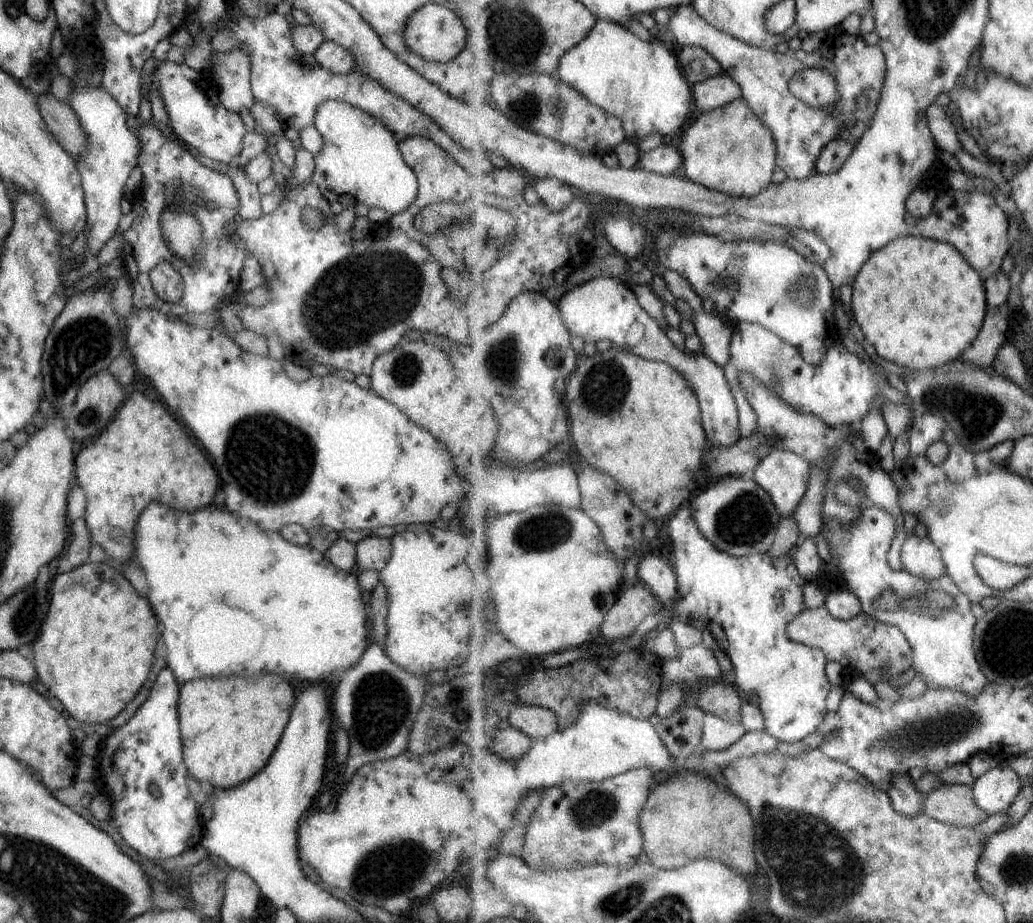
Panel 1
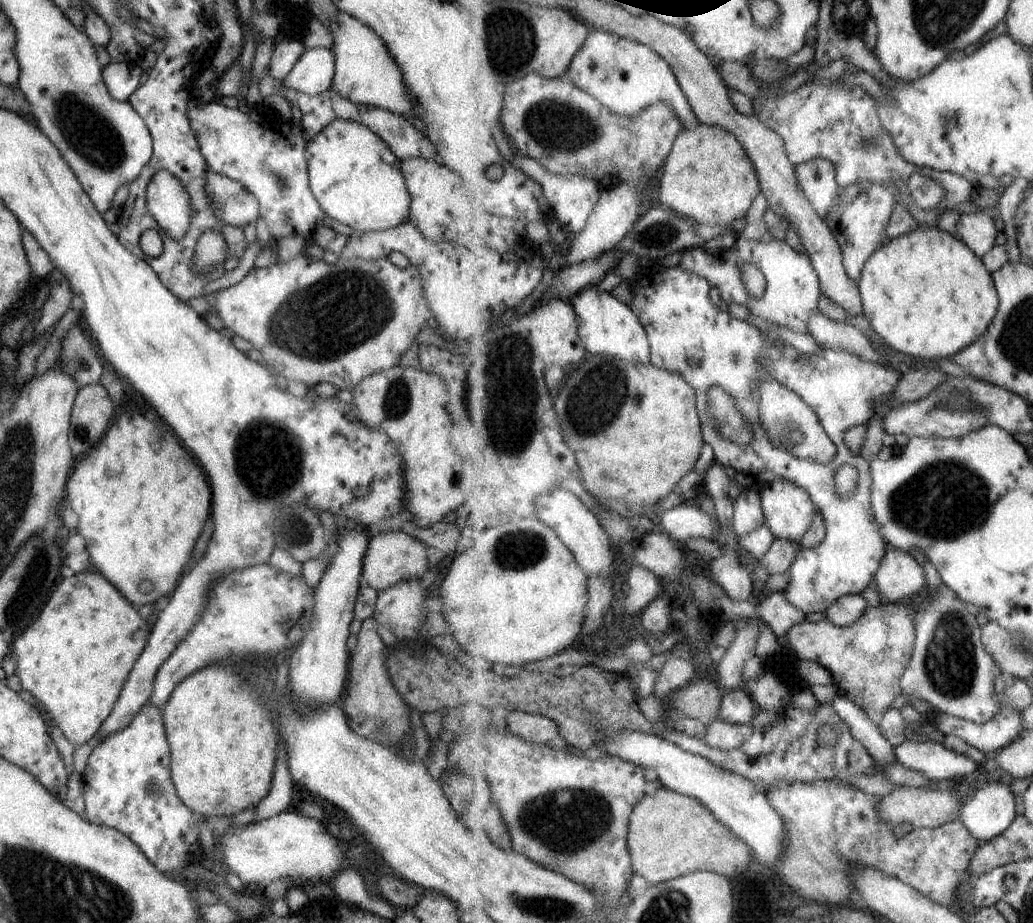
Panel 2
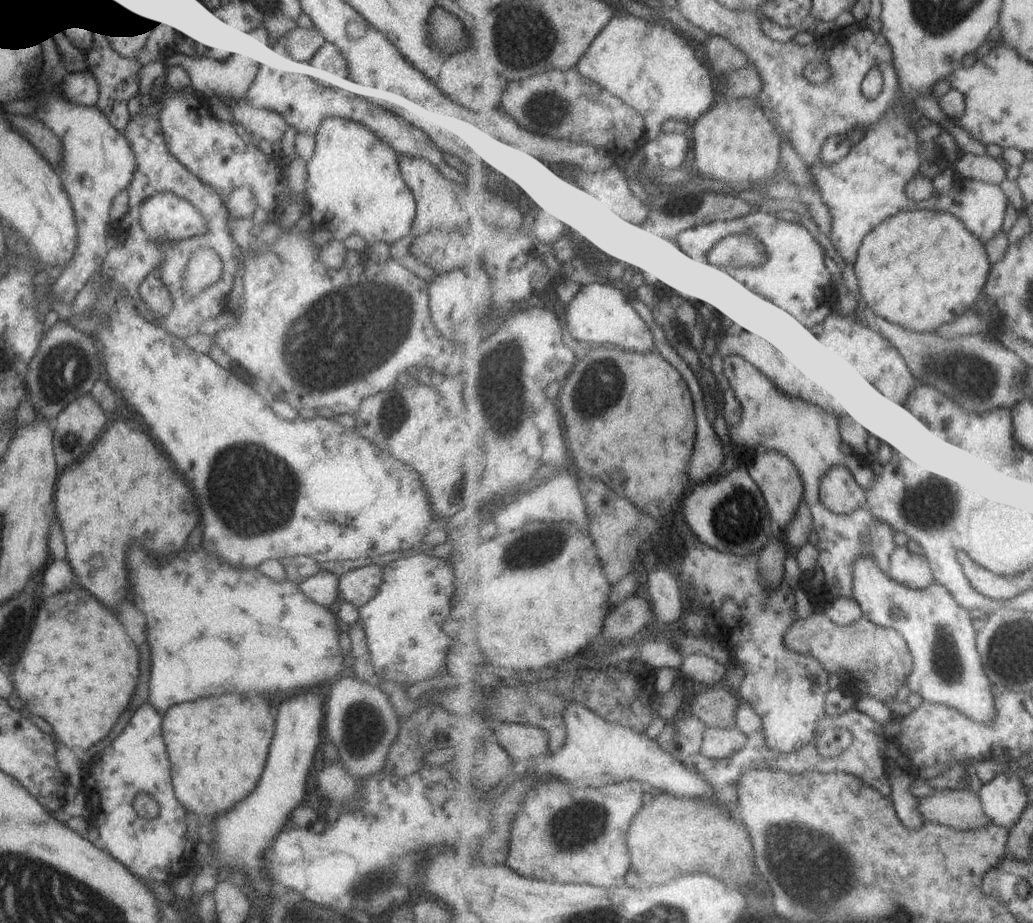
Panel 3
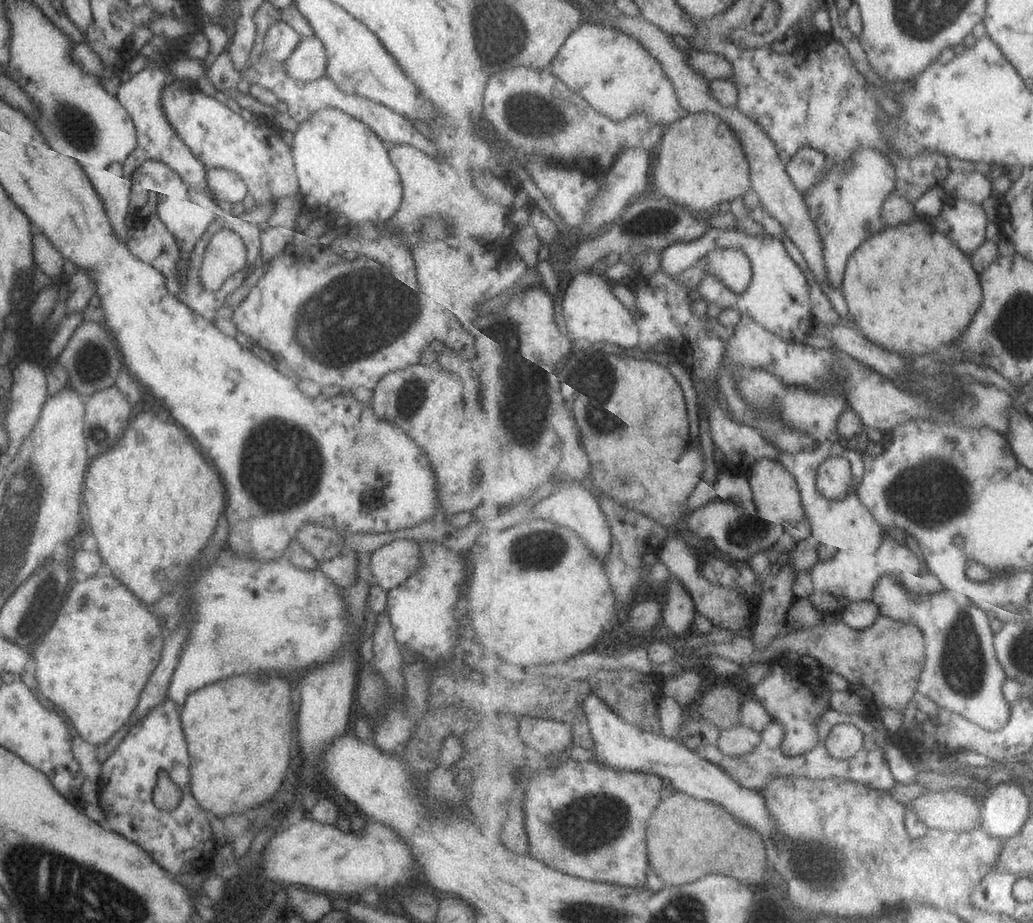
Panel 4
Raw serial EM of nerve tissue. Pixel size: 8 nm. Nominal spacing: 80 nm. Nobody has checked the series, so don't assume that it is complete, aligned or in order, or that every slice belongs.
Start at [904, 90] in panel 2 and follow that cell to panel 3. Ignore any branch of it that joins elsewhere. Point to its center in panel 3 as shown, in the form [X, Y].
[1010, 105]

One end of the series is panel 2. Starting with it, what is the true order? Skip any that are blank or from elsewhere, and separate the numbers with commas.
2, 4, 3, 1

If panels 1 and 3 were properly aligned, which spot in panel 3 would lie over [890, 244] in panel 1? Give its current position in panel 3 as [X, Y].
[892, 219]

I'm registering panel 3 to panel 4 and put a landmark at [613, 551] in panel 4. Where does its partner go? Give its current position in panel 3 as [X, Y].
[600, 549]

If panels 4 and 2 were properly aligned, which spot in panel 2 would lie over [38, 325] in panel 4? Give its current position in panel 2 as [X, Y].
[25, 318]

